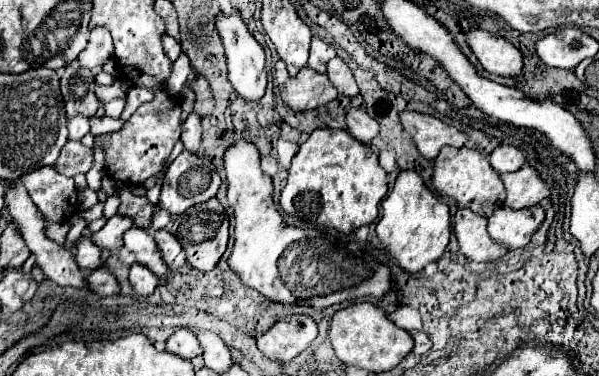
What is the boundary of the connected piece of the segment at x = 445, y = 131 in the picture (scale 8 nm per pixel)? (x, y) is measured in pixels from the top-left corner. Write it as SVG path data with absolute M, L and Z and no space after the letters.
M402 111L400 123L426 159L436 159L440 147L444 145L462 147L468 141L468 137L460 129L416 111Z

